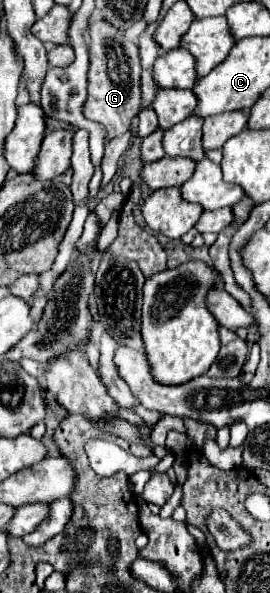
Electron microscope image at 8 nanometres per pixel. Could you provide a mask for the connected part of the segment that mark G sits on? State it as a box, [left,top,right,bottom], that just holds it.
[84,20,142,142]

